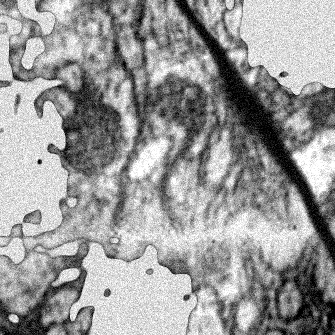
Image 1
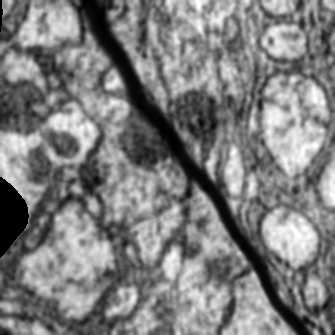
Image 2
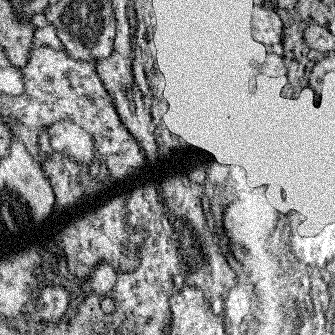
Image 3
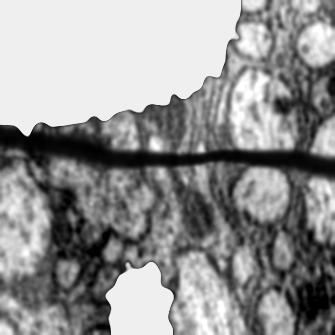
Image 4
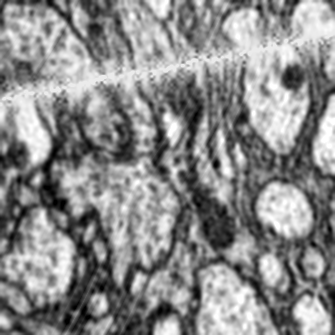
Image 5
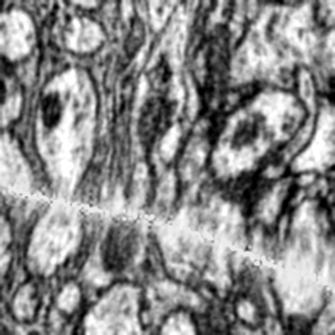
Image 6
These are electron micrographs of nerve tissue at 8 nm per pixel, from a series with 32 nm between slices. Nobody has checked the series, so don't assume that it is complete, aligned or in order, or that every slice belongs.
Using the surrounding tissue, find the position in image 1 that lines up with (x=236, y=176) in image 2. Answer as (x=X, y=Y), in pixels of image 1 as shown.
(x=221, y=161)

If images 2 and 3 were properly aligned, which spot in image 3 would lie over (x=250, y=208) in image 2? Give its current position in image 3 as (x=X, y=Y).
(x=214, y=193)

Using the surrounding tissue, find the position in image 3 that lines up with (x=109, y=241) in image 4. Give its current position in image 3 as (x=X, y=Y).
(x=100, y=276)

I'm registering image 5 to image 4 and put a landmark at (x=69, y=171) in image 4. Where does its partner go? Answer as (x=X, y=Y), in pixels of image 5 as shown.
(x=87, y=202)

